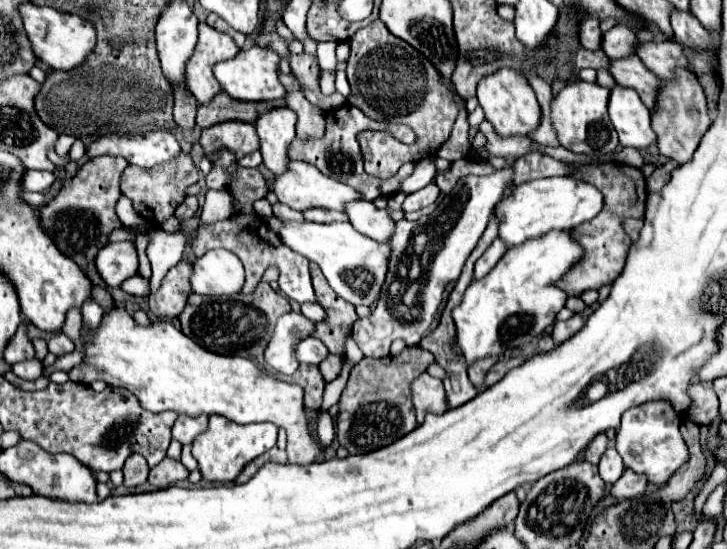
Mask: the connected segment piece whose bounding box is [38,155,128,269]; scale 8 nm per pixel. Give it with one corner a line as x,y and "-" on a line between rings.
104,155
104,157
88,159
76,171
74,177
64,179
58,195
40,209
38,217
40,217
40,225
44,227
44,231
56,243
56,247
66,257
70,257
74,263
78,263
82,269
108,243
108,235
114,229
122,227
122,223
116,217
114,207
116,207
118,197
122,195
120,193
120,175
122,175
124,165
128,165
128,163
122,157

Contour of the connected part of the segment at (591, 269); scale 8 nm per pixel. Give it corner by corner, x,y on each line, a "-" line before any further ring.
602,163
594,167
584,167
584,171
576,171
572,175
576,179
584,179
596,185
604,195
604,209
594,219
590,219
588,223
582,223
578,229
572,231
574,237
584,245
584,251
586,251
584,259
576,267
572,267
572,273
560,279
560,289
568,291
568,295
580,297
588,289
598,291
600,287
610,285
616,279
616,275
622,271
628,247
632,243
622,227
622,221
624,219
644,219
648,191
646,191
646,179
642,171
622,165
622,163

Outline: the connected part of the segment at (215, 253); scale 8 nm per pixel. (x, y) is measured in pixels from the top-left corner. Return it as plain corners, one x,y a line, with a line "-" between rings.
212,249
196,259
190,283
200,295
234,295
244,285
244,267
230,251

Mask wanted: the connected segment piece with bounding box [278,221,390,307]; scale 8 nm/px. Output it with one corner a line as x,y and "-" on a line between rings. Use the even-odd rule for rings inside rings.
282,221
282,229
278,231
278,235
286,247
300,253
308,261
318,263
330,287
352,305
370,307
378,299
380,287
388,271
388,255
390,255
388,243
376,243
374,239
368,239
366,235
358,233
348,221
326,223
326,225
308,221
304,223

